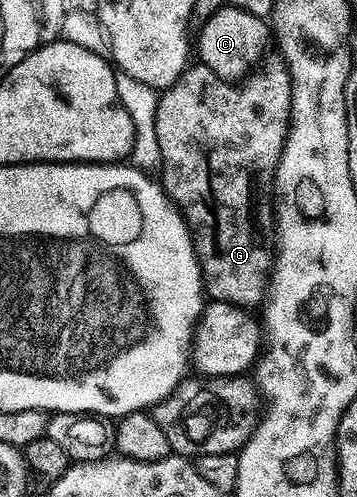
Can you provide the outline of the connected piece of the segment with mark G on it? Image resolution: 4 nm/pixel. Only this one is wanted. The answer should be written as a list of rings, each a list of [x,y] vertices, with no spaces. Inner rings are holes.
[[[279,54],[264,55],[261,63],[247,73],[238,82],[222,80],[209,66],[198,62],[192,63],[181,74],[172,88],[166,89],[157,102],[157,146],[161,146],[161,187],[167,193],[172,204],[183,213],[191,238],[195,242],[195,253],[199,259],[199,269],[203,272],[203,287],[211,300],[224,300],[227,304],[235,304],[239,308],[254,309],[254,304],[262,305],[269,292],[271,274],[275,266],[277,251],[277,212],[273,207],[273,189],[275,188],[275,171],[282,158],[286,146],[288,129],[291,127],[291,74],[287,62]]]

